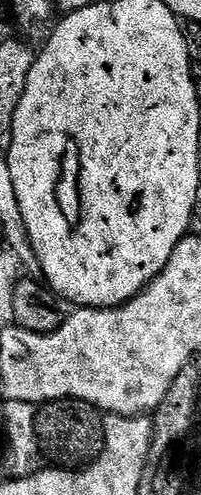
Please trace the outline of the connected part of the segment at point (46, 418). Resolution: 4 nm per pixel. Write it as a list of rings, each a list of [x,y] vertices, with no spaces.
[[[55,399],[44,403],[35,414],[39,450],[60,469],[78,469],[97,459],[106,444],[105,418],[98,408],[79,399]]]

